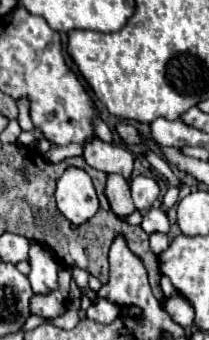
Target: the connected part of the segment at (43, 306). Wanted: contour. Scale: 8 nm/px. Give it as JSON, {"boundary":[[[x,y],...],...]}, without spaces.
{"boundary":[[[62,265],[60,267],[60,277],[58,277],[58,289],[48,293],[48,295],[34,295],[30,299],[30,311],[42,317],[58,317],[64,315],[68,309],[68,285],[70,285],[70,267]]]}

